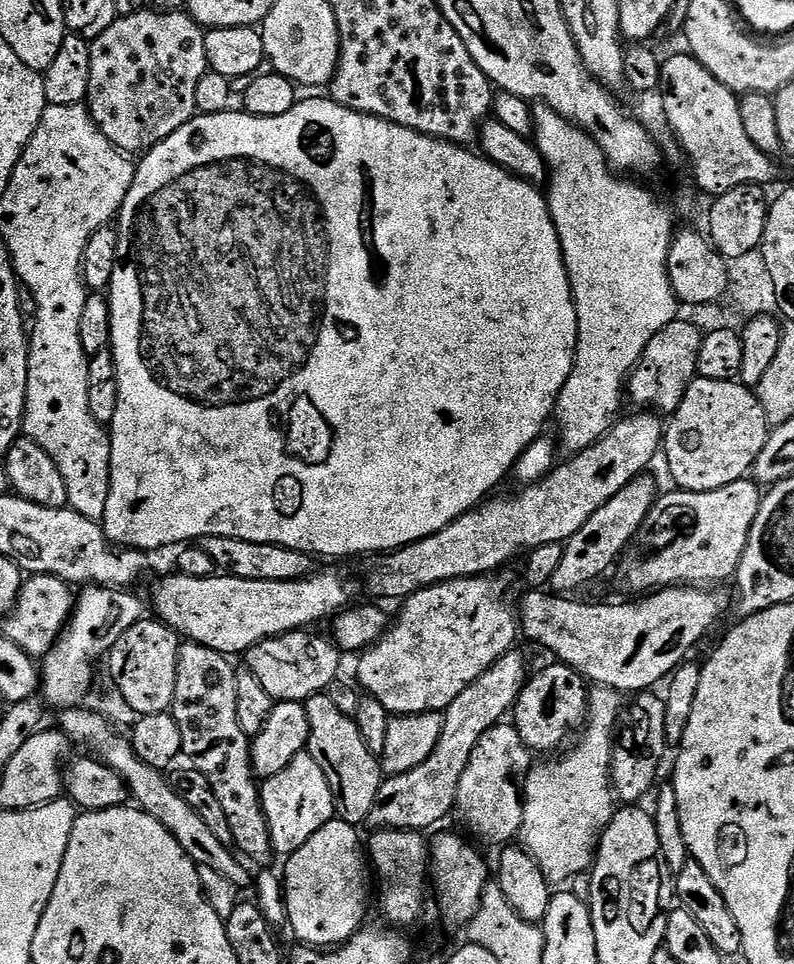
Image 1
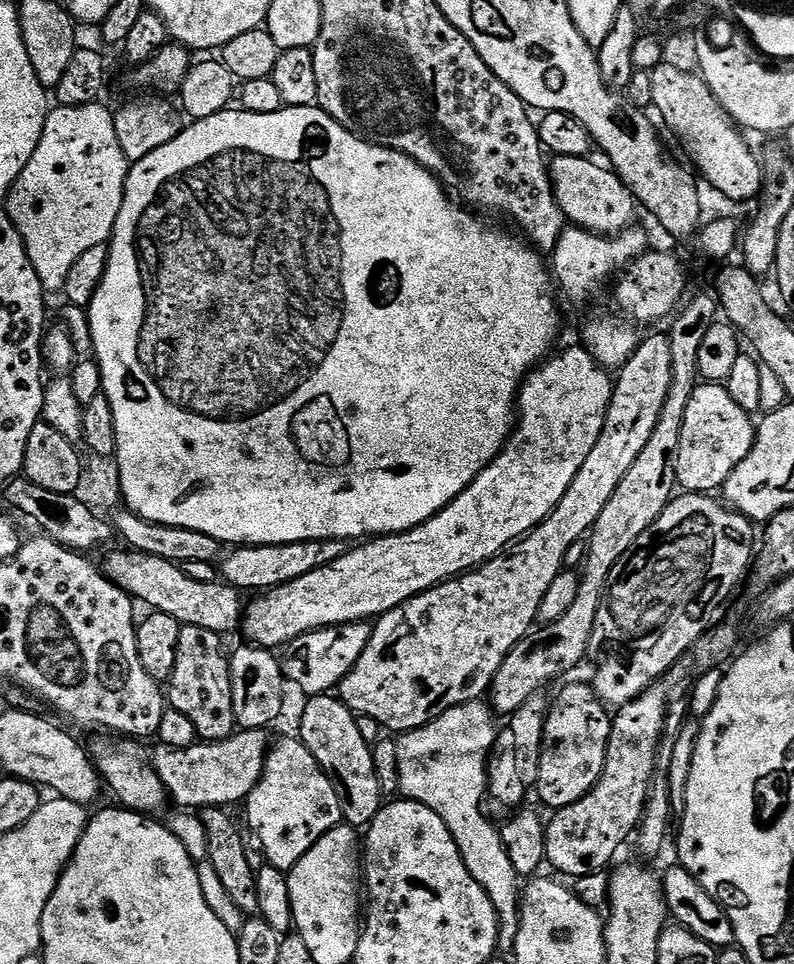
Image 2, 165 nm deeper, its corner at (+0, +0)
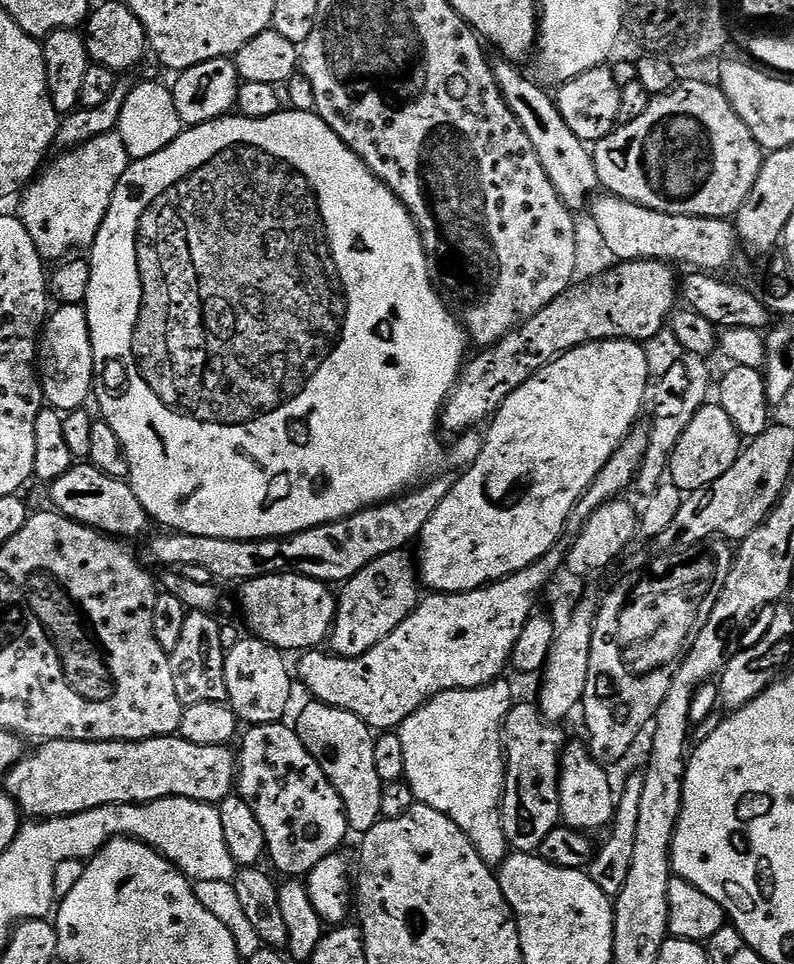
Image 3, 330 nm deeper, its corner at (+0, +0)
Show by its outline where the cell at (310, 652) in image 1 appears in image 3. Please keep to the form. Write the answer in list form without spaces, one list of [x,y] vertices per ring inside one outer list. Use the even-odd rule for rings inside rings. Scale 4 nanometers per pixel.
[[[407,551],[391,552],[358,570],[339,589],[336,616],[330,633],[331,651],[337,656],[361,656],[382,638],[394,634],[422,599],[422,584]]]

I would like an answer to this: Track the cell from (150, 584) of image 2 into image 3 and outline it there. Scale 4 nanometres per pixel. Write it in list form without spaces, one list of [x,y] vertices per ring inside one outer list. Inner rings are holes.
[[[283,572],[243,581],[239,588],[240,608],[253,637],[283,652],[311,651],[327,641],[336,616],[337,597],[323,581]]]

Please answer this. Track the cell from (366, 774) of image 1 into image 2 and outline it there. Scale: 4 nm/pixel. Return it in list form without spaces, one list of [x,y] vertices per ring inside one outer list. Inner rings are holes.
[[[321,694],[311,697],[307,702],[309,704],[300,716],[298,738],[332,779],[332,784],[340,796],[343,823],[353,826],[371,824],[382,807],[382,793],[372,757],[373,745],[368,744],[366,738],[362,738],[356,716],[344,705],[343,700],[332,694]]]

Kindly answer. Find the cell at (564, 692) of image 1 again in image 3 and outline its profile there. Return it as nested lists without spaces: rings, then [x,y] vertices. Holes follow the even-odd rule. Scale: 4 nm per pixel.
[[[569,743],[560,754],[560,785],[558,794],[560,795],[560,818],[563,827],[572,828],[575,832],[593,834],[599,828],[607,829],[611,825],[616,814],[617,793],[612,793],[612,784],[608,781],[605,765],[599,764],[588,750],[587,743]]]

